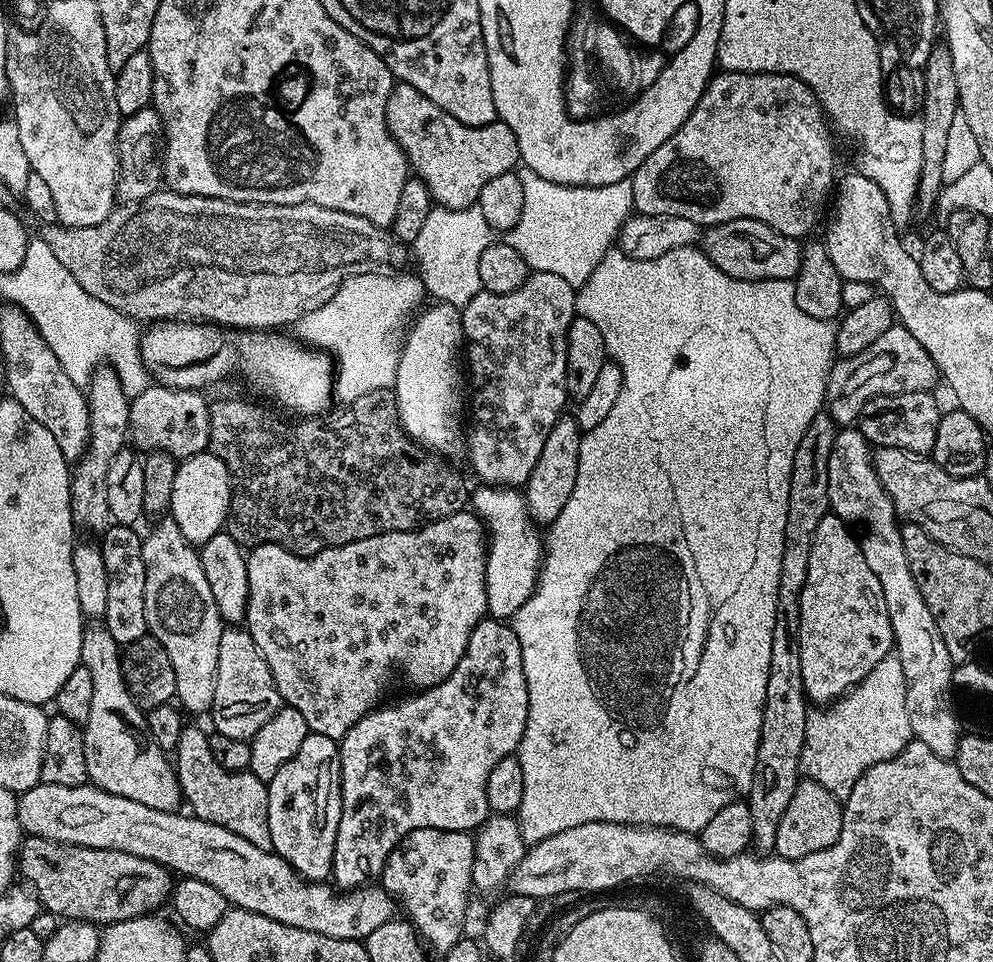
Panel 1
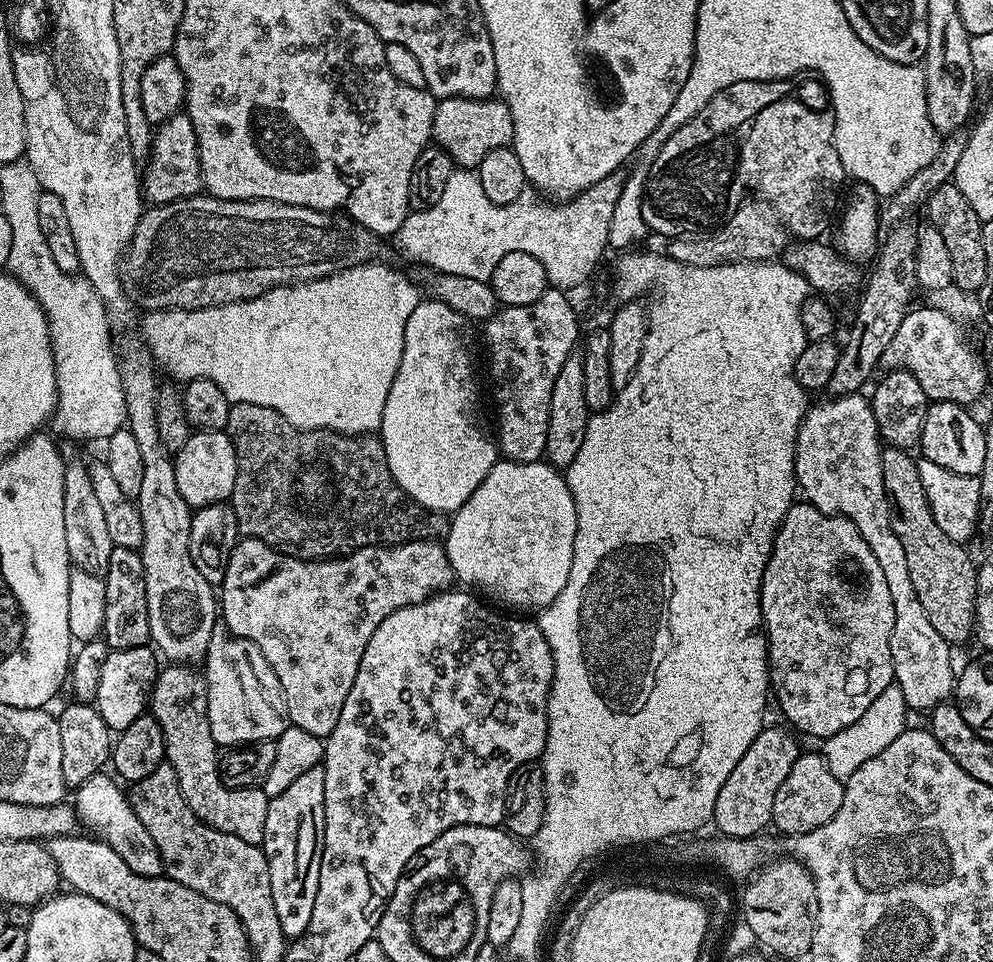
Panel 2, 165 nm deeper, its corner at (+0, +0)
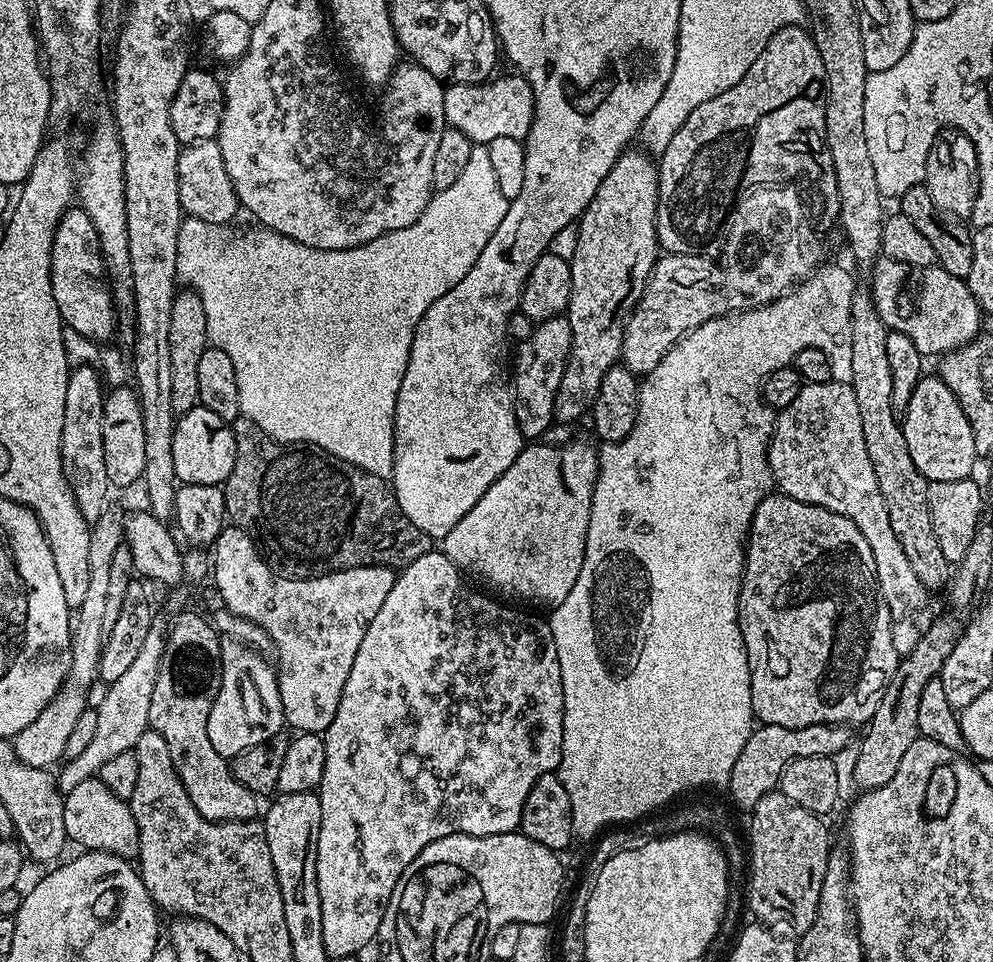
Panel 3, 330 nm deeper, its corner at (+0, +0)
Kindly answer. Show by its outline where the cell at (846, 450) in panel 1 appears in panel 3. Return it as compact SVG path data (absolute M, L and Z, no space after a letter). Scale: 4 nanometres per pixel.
M831 379L800 387L798 398L776 412L776 425L768 443L768 465L775 487L783 495L834 510L862 530L862 538L866 538L870 554L874 554L880 593L890 610L894 650L900 657L910 654L934 619L930 589L918 582L918 574L914 574L910 558L902 551L894 526L890 526L882 490L878 478L874 478L870 454L866 454L862 417L858 415L851 383Z

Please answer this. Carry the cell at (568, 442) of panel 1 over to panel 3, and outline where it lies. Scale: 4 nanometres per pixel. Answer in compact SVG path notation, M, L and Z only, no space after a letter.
M625 150L614 162L614 166L610 170L610 174L606 174L606 178L602 178L602 182L598 186L598 190L594 194L594 198L590 198L590 206L586 206L584 213L578 217L578 223L575 225L576 245L572 248L572 256L570 255L570 263L572 265L572 285L570 286L570 302L568 303L568 311L566 313L570 322L570 334L572 335L572 345L570 346L570 354L566 358L566 370L562 370L562 382L558 382L558 394L554 402L554 410L556 411L555 419L560 420L564 424L568 424L571 420L585 419L586 413L591 409L592 403L598 398L598 390L602 387L602 378L606 374L606 370L610 370L620 360L620 351L622 350L622 338L624 337L624 324L629 318L630 313L636 308L636 303L642 298L645 286L648 285L648 279L652 273L652 268L656 265L658 259L658 245L656 242L656 203L658 202L658 182L656 174L657 165L654 163L653 157L649 156L643 150Z

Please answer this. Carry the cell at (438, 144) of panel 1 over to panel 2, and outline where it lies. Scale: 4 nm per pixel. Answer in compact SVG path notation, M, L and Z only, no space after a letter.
M455 96L437 103L432 140L435 147L447 150L453 165L459 166L461 169L479 168L482 158L486 158L486 154L490 154L490 150L509 147L513 134L514 118L510 118L510 110L499 98L471 100Z

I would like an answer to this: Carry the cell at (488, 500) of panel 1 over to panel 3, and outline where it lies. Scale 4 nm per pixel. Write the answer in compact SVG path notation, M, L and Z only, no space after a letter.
M532 442L521 448L510 470L506 470L506 474L502 474L502 478L498 478L498 482L474 502L462 522L444 536L442 551L461 573L485 580L493 588L493 593L501 592L496 594L509 596L504 598L512 602L525 600L528 604L551 610L564 601L570 590L574 590L574 582L578 582L582 570L599 461L597 451L588 444L568 444L559 448L556 444L544 443Z

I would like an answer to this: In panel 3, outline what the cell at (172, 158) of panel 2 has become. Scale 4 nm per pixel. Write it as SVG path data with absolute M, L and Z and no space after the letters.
M216 139L200 140L196 144L181 147L178 158L178 198L184 216L202 218L202 222L211 224L231 225L236 211L241 211L240 199L236 197L230 174L226 174L226 162L222 162L222 150Z

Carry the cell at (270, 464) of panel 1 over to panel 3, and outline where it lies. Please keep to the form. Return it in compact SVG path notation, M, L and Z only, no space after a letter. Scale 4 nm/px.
M242 415L237 420L231 421L231 426L234 434L234 446L236 447L234 470L230 470L227 480L222 485L224 497L226 498L226 510L228 511L227 519L235 527L242 529L245 534L251 536L261 549L267 550L269 548L270 551L276 552L277 558L282 563L288 564L291 560L297 560L304 568L312 567L295 569L294 574L299 580L304 580L308 577L310 574L309 569L315 570L320 574L337 572L343 568L357 568L358 566L382 566L383 568L399 570L405 568L410 562L414 562L414 558L422 558L422 554L433 551L434 541L432 537L422 534L422 530L418 530L418 526L414 526L414 522L410 522L410 518L406 518L406 514L402 514L402 506L398 506L396 495L392 492L392 485L385 477L370 474L342 458L329 456L328 453L319 451L311 446L283 444L280 440L270 438L266 434L266 430L262 430L262 426L258 426L258 422L250 422L250 418Z

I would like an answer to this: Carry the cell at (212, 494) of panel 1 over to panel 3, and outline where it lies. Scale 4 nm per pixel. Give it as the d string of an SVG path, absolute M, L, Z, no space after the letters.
M197 406L179 413L174 430L174 470L180 484L223 485L230 470L234 470L235 453L231 423L218 418L214 410Z

